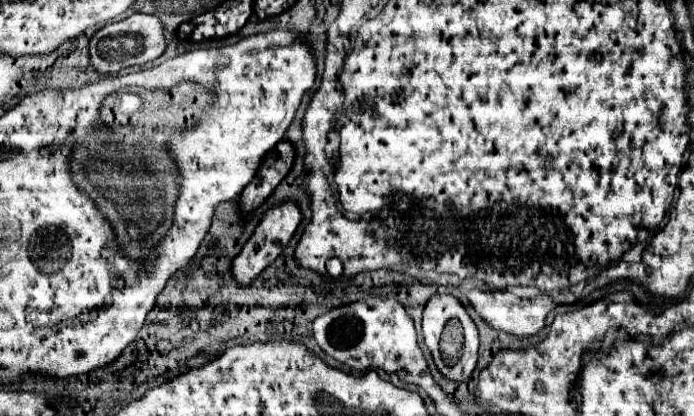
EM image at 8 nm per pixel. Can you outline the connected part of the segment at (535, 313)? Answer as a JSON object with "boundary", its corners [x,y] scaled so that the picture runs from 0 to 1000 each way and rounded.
{"boundary":[[[687,683],[687,697],[676,697],[670,707],[682,731],[682,740],[687,745],[687,755],[693,755],[693,764],[702,769],[716,793],[736,798],[745,808],[768,808],[785,784],[785,736],[768,736],[768,721],[751,721],[742,707],[728,697],[719,697],[719,702],[690,697],[690,683]]]}

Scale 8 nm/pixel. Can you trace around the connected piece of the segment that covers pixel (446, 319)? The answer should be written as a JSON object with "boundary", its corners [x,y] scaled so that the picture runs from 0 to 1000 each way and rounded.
{"boundary":[[[624,707],[610,745],[610,808],[633,894],[650,913],[673,913],[690,841],[690,798],[670,736],[650,707]]]}

